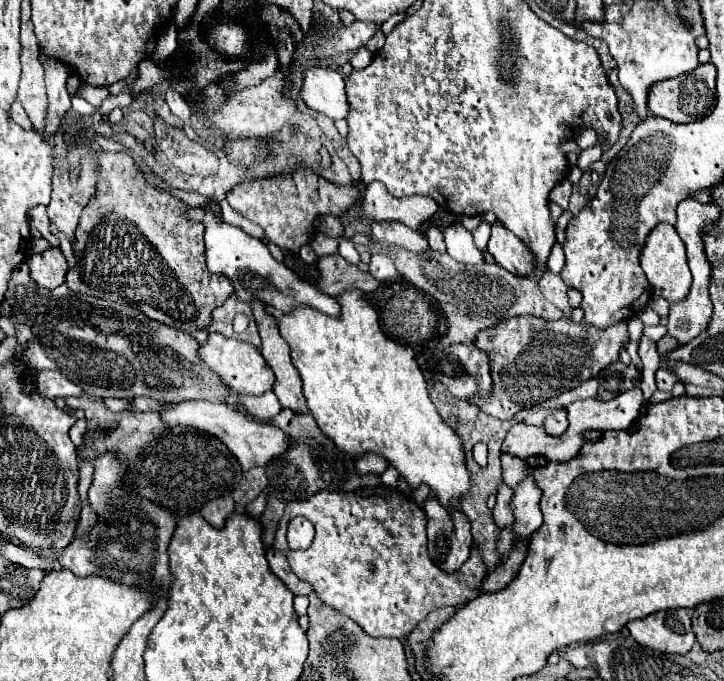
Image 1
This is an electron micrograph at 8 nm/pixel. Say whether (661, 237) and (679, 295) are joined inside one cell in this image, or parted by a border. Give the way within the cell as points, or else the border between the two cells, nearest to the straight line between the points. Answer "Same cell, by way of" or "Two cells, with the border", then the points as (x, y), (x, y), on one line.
Same cell, by way of (650, 252)

